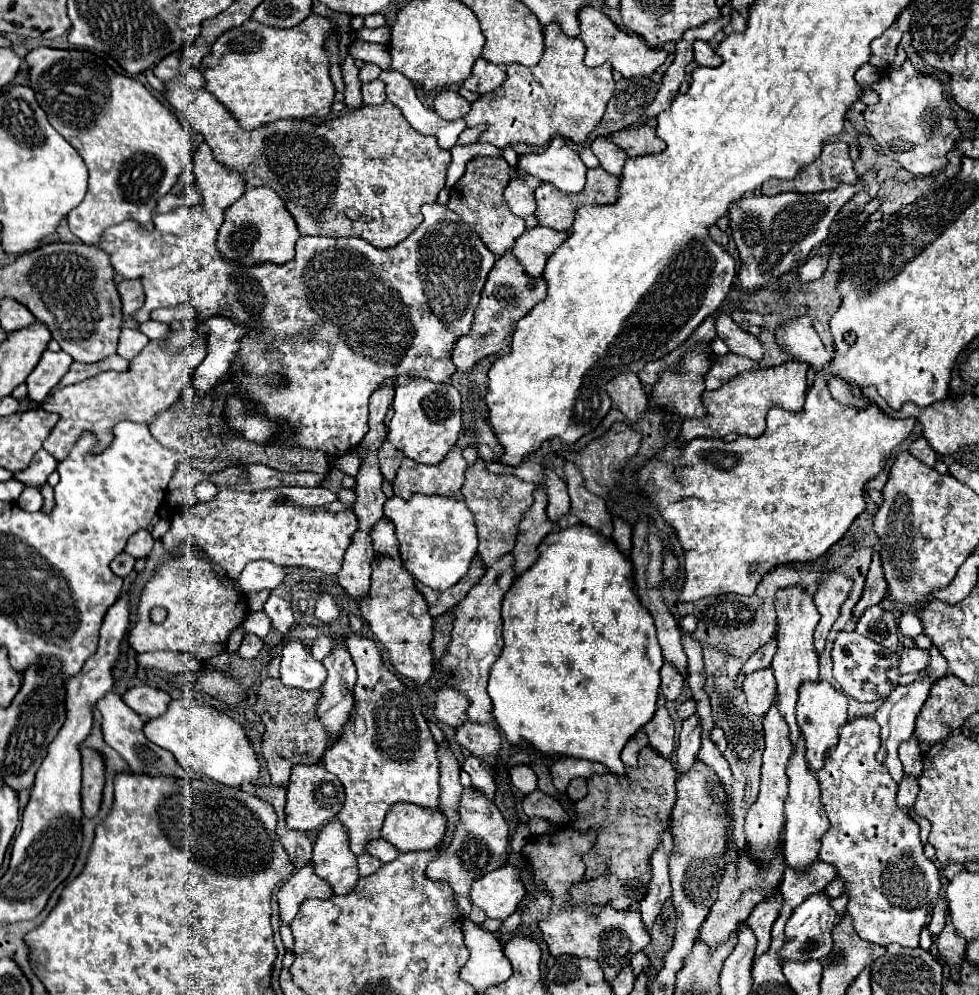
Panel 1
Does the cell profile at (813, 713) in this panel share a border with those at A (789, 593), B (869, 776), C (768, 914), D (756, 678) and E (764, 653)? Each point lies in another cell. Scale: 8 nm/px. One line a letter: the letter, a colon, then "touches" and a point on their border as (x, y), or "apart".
A: touches (797, 700)
B: touches (833, 746)
C: apart
D: apart
E: apart

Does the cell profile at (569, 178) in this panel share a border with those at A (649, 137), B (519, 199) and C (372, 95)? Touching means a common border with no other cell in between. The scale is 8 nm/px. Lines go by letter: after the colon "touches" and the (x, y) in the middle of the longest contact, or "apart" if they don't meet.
A: apart
B: touches (529, 174)
C: apart

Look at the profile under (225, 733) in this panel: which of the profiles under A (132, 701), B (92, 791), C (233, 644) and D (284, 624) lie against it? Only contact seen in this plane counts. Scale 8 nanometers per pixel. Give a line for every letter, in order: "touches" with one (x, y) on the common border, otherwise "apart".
A: touches (162, 713)
B: apart
C: apart
D: apart

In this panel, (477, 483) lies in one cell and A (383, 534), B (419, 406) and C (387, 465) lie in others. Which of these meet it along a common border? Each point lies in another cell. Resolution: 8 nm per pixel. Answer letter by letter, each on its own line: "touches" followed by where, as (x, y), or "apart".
A: apart
B: apart
C: apart

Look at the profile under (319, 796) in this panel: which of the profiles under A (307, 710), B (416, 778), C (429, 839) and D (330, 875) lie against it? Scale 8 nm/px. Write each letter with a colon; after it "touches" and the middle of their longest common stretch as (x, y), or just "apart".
A: touches (299, 764)
B: touches (342, 786)
C: apart
D: touches (327, 822)

